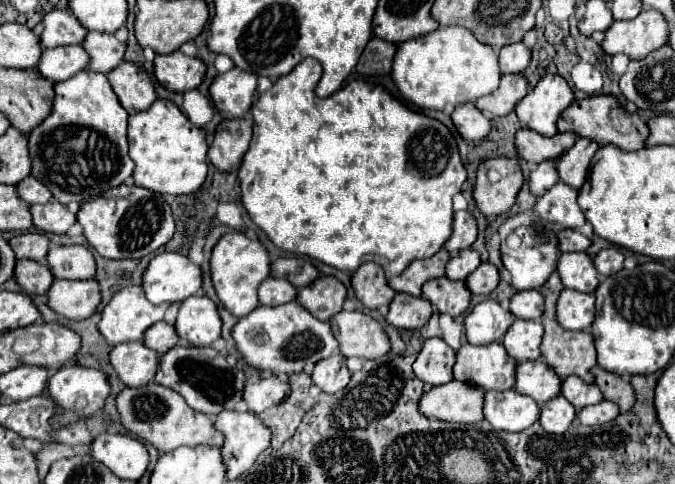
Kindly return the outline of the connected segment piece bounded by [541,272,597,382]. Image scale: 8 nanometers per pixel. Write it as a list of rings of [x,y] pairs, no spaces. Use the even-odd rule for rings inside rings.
[[[557,272],[551,274],[551,278],[541,286],[541,294],[545,296],[545,314],[541,316],[545,336],[543,336],[543,342],[541,342],[541,354],[543,354],[545,362],[551,364],[561,378],[567,378],[567,376],[575,374],[575,376],[581,376],[585,382],[595,382],[595,376],[591,376],[591,368],[597,364],[597,354],[595,354],[595,346],[593,346],[593,334],[589,330],[571,332],[571,330],[561,328],[561,324],[557,322],[555,304],[557,304],[557,298],[559,298],[561,290],[563,290],[563,282],[561,282]],[[557,368],[563,368],[563,370],[559,372]]]

